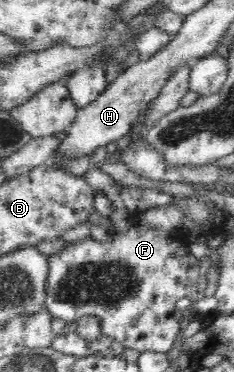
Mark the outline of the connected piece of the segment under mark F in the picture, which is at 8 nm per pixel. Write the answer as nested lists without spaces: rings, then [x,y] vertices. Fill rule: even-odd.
[[[137,210],[130,211],[127,214],[127,227],[124,230],[113,230],[111,235],[107,235],[107,239],[95,239],[95,235],[83,235],[83,239],[68,242],[59,253],[55,253],[47,258],[47,277],[44,283],[44,308],[51,314],[51,317],[63,319],[64,322],[75,324],[79,319],[87,317],[87,315],[96,317],[101,325],[100,335],[111,337],[115,342],[121,344],[124,349],[133,349],[146,353],[153,351],[154,353],[167,354],[174,347],[175,339],[181,331],[180,322],[189,316],[190,307],[194,302],[203,296],[205,281],[199,279],[199,275],[203,275],[203,267],[200,267],[199,259],[191,254],[191,250],[187,245],[188,229],[185,227],[159,227],[159,223],[147,223],[147,219],[143,218],[143,212]]]

